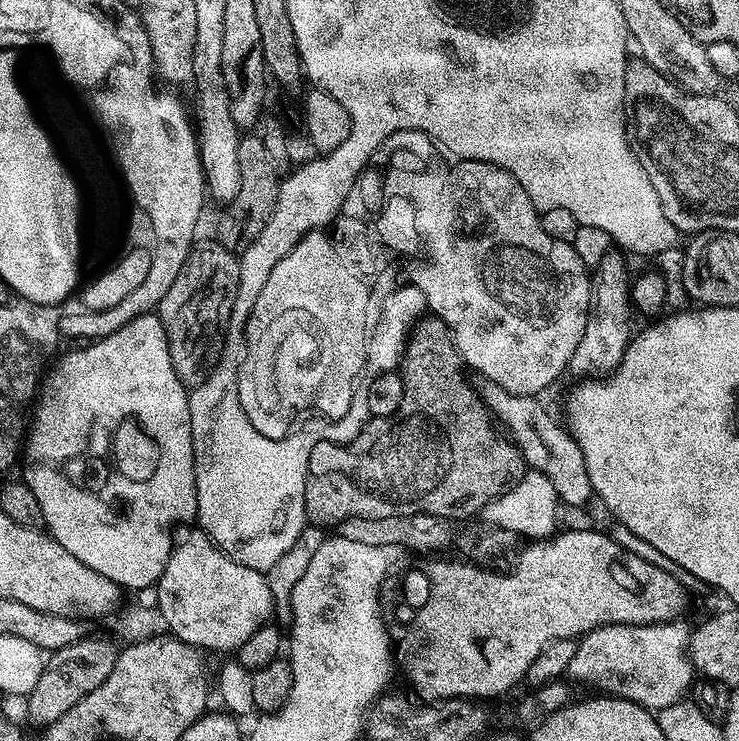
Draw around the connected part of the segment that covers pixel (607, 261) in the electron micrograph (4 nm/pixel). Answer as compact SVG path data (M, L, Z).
M609 250L600 264L595 265L592 282L592 307L588 309L586 330L574 354L570 354L567 371L573 372L576 378L602 378L622 362L628 341L634 335L632 328L632 289L625 253L620 250Z

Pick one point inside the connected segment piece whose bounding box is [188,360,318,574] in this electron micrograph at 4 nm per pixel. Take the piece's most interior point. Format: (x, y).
(250, 489)

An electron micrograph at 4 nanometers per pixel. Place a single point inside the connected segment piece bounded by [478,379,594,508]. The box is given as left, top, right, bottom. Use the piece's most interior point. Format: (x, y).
(548, 447)

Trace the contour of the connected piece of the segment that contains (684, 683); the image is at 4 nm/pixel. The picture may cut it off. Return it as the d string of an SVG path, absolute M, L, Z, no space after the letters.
M669 622L666 624L601 624L599 628L595 628L593 632L587 632L585 636L577 643L576 653L574 658L570 658L570 666L566 669L567 675L573 676L580 684L589 684L592 690L595 690L600 694L607 694L609 696L617 696L623 700L629 700L634 702L638 706L649 710L659 710L670 706L671 704L676 704L678 701L685 699L686 693L684 692L693 687L694 679L694 669L692 666L692 661L688 659L688 637L690 635L689 629L683 628L683 623L680 622Z

